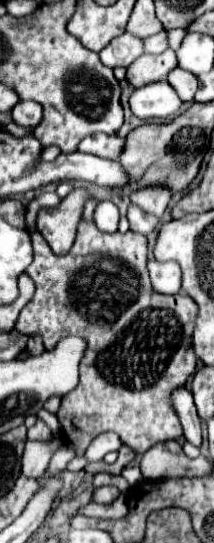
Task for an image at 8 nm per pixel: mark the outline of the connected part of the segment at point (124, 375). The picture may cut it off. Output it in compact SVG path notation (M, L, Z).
M82 218L76 242L66 256L56 256L36 230L30 230L30 240L34 246L34 262L24 274L34 280L36 294L16 320L18 332L38 332L44 338L46 350L52 350L58 338L64 338L66 334L78 334L88 340L88 352L80 366L80 384L62 398L62 406L56 414L62 424L62 434L76 446L78 456L82 456L86 446L102 432L116 432L122 444L134 448L140 456L158 442L180 438L182 426L170 406L170 392L176 386L186 384L196 370L192 330L198 316L198 304L188 294L164 296L154 292L146 270L146 236L138 232L128 230L126 234L106 234L100 232L94 222Z

